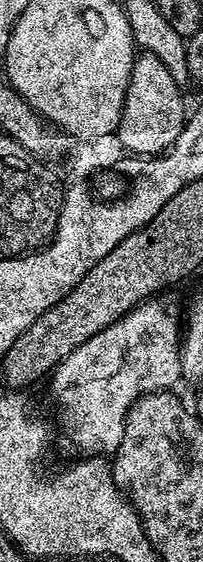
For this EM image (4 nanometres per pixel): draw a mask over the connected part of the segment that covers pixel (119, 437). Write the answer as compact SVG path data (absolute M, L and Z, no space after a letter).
M150 299L132 309L111 327L99 331L87 343L75 347L67 359L63 359L53 370L47 384L53 392L53 401L61 405L61 425L69 436L69 441L81 455L113 455L123 443L123 431L131 407L140 397L148 393L164 393L174 388L173 384L182 380L181 346L183 325L177 322L177 309L164 305L161 299Z

